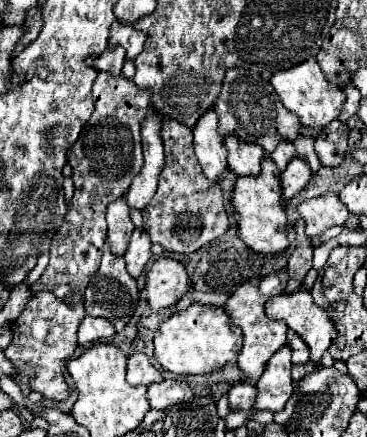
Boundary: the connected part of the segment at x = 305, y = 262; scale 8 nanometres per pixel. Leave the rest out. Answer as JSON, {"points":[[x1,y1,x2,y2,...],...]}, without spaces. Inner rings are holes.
{"points":[[299,219,295,223,295,239,291,241,291,257,287,263,287,273,289,273,289,283,287,283,287,293,293,293,301,287,303,277,307,275,307,271,311,269,311,259,313,259,313,245,311,241,305,237,305,225]]}

